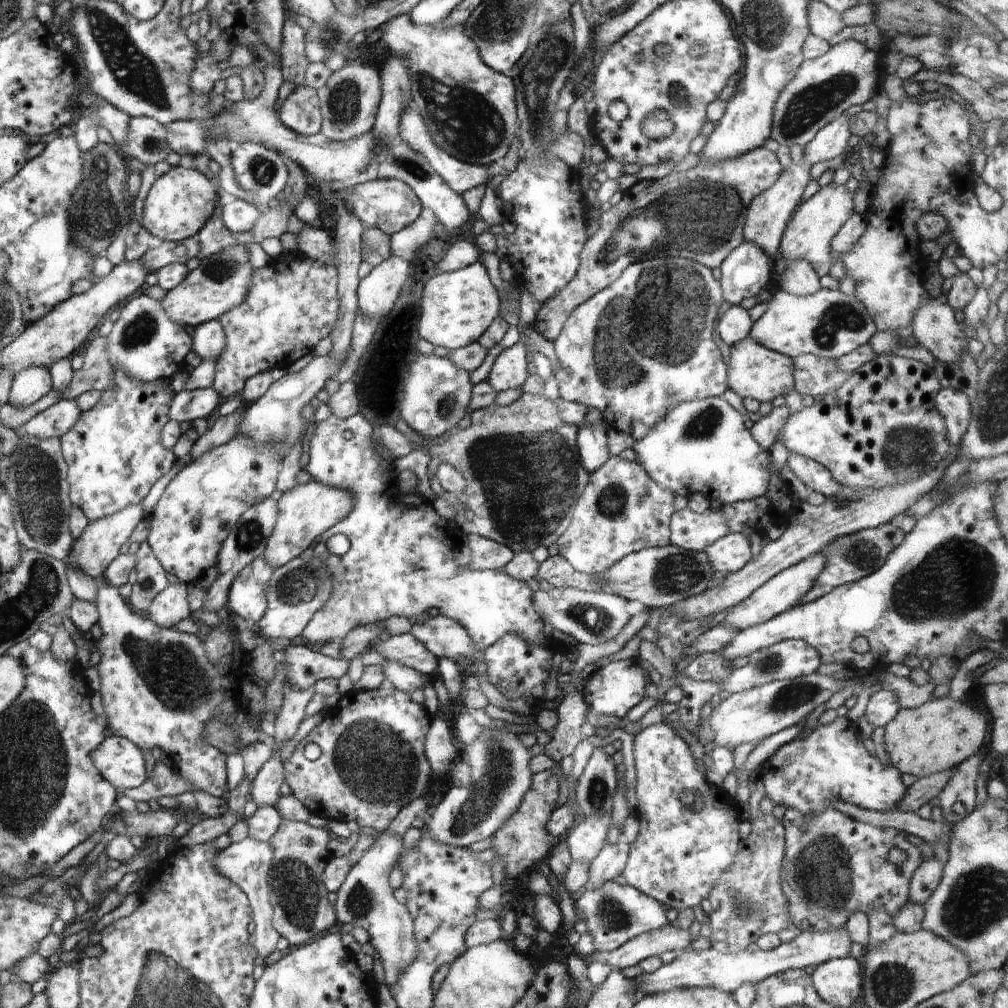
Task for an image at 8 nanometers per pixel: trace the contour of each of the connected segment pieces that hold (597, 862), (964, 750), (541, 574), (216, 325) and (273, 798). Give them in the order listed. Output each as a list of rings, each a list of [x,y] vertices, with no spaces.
[[[621,838],[616,844],[608,844],[599,855],[589,864],[589,884],[594,889],[599,889],[604,883],[616,880],[623,874],[629,844]]]
[[[949,696],[941,699],[932,698],[927,703],[915,709],[900,709],[896,716],[885,726],[885,750],[890,756],[891,764],[901,774],[908,773],[921,779],[934,773],[944,773],[954,770],[969,756],[976,754],[986,740],[986,720],[978,708],[970,704],[954,701]]]
[[[561,554],[549,556],[539,563],[535,579],[546,580],[552,587],[574,587],[583,591],[594,590],[592,576],[574,570]]]
[[[211,320],[198,325],[194,330],[193,349],[201,360],[216,362],[218,355],[224,350],[226,337],[219,320]]]
[[[271,756],[249,784],[247,792],[252,794],[256,806],[275,807],[281,797],[281,786],[284,781],[282,760]]]

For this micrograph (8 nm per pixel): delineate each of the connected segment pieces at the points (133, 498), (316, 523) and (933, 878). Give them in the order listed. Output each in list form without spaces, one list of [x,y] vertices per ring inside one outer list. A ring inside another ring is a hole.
[[[113,368],[112,386],[102,393],[99,403],[81,412],[81,418],[72,430],[59,438],[68,464],[69,496],[73,505],[83,510],[89,522],[105,519],[126,507],[140,505],[150,487],[177,461],[177,456],[161,441],[162,427],[171,419],[168,409],[176,396],[169,386],[170,382],[164,379],[145,383],[129,372]]]
[[[314,480],[298,484],[277,501],[277,521],[267,540],[263,559],[275,570],[299,557],[314,542],[316,536],[345,519],[353,510],[353,496],[345,489],[332,488]]]
[[[935,857],[932,860],[923,860],[922,864],[912,875],[908,900],[923,906],[940,884],[942,875],[943,866]]]

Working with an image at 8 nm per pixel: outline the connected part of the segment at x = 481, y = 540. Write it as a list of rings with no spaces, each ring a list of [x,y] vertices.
[[[472,532],[467,537],[472,569],[500,571],[512,560],[512,549]]]

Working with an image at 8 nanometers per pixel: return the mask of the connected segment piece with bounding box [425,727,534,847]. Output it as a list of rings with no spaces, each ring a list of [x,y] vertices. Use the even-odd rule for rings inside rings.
[[[484,728],[484,734],[470,747],[466,748],[468,756],[470,756],[470,774],[472,774],[472,782],[468,786],[456,786],[450,788],[444,793],[441,802],[435,806],[431,819],[426,822],[425,827],[429,835],[439,843],[452,845],[455,847],[468,847],[473,842],[488,838],[497,828],[516,812],[518,805],[522,802],[523,796],[530,790],[533,784],[532,775],[529,767],[530,754],[518,739],[519,734],[503,730]]]

